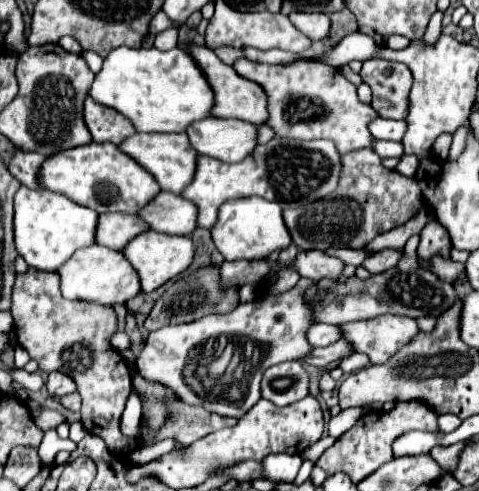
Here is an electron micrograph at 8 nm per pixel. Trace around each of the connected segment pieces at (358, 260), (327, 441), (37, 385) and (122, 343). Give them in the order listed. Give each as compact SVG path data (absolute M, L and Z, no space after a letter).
M329 247L325 252L329 255L341 257L347 265L363 265L363 261L369 259L369 257L375 253L375 251L367 251L365 249L357 249L357 251L353 251L353 249L349 247Z
M327 435L327 437L321 437L317 443L313 443L311 447L307 447L307 449L301 453L301 457L303 457L303 459L311 459L311 461L315 463L317 457L319 457L327 447L331 447L333 443L335 443L333 437L329 437L329 435Z
M13 369L11 377L13 377L15 381L19 381L27 391L39 391L39 389L43 387L43 379L41 379L39 373L27 373L27 371L23 371L23 369L21 369L21 371Z
M117 331L113 337L111 337L111 345L119 351L129 351L131 349L131 339L125 331Z

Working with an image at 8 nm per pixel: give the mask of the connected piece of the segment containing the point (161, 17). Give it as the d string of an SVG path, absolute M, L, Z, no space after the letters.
M159 11L157 13L157 17L153 17L151 19L151 23L149 23L149 33L159 33L159 31L163 31L163 29L167 29L171 23L169 23L169 19L167 19L167 15L163 13L163 11Z

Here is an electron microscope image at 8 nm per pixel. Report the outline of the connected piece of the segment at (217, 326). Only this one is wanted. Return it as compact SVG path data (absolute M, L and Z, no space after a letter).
M301 277L293 289L279 295L273 295L267 287L261 287L257 299L249 303L239 303L227 315L209 315L193 323L169 325L151 331L141 355L135 359L137 369L145 379L159 381L171 387L183 403L201 405L217 415L239 419L259 401L261 379L269 367L283 361L303 361L311 353L313 345L307 339L307 331L313 325L313 305L305 299L305 291L313 285L317 285L315 279Z

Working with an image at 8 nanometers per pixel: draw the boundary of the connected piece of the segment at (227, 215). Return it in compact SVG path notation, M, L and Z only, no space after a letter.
M247 197L247 199L235 199L225 203L219 209L219 219L211 229L211 235L213 235L215 247L225 257L225 261L265 259L273 251L283 251L293 243L285 227L285 221L281 217L281 207L261 197Z

